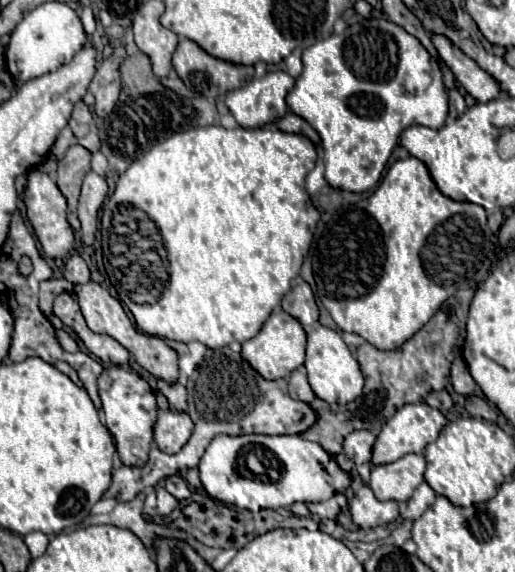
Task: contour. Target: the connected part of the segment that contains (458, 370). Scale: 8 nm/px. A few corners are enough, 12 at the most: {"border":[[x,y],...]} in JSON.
{"border":[[460,356],[452,362],[452,386],[458,394],[470,396],[476,382]]}

